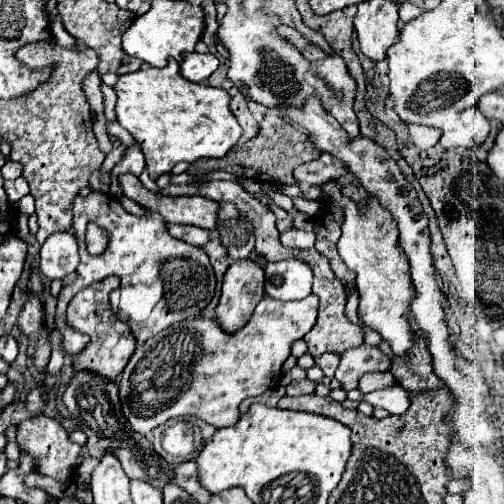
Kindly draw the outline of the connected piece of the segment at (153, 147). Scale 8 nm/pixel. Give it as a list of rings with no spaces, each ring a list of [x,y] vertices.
[[[176,60],[164,68],[142,68],[118,78],[116,120],[134,136],[146,156],[152,180],[168,174],[178,162],[222,158],[238,142],[242,128],[230,112],[230,96],[222,88],[194,84],[180,76]]]

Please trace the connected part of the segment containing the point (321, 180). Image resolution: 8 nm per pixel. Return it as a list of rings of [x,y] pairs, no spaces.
[[[322,154],[318,160],[302,164],[294,170],[294,180],[300,186],[324,186],[330,180],[336,180],[340,176],[344,176],[346,170],[340,166],[340,162],[336,162],[336,158],[332,158],[330,154]]]

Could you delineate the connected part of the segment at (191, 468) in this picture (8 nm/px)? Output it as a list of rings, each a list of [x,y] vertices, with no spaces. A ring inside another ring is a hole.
[[[182,462],[178,466],[174,466],[174,476],[172,482],[176,486],[180,486],[182,490],[186,490],[188,494],[196,494],[202,490],[200,482],[196,482],[196,462]]]

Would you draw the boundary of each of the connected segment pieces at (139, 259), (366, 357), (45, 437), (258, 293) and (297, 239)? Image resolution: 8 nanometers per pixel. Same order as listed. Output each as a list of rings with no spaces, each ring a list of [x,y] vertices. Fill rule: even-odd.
[[[90,192],[88,196],[76,196],[72,202],[72,228],[74,236],[80,246],[80,264],[76,268],[76,280],[70,286],[64,286],[58,298],[58,308],[56,308],[56,322],[58,328],[64,336],[64,348],[68,354],[80,352],[90,341],[87,334],[75,331],[66,323],[66,309],[68,302],[74,298],[76,292],[84,290],[90,282],[98,282],[106,276],[118,276],[122,280],[122,286],[138,284],[138,282],[154,282],[156,278],[162,280],[164,284],[164,298],[162,302],[152,310],[150,318],[146,322],[134,322],[128,320],[130,330],[138,342],[146,342],[148,338],[156,336],[164,328],[172,326],[174,322],[182,322],[188,318],[196,318],[212,300],[214,296],[214,270],[210,266],[210,260],[206,252],[198,246],[180,242],[168,234],[168,228],[160,214],[148,212],[146,216],[134,216],[126,212],[116,198],[110,198],[108,194],[100,192]],[[88,222],[96,222],[98,226],[106,228],[110,232],[110,244],[108,250],[102,256],[90,256],[86,250],[84,234]]]
[[[363,343],[357,348],[348,349],[340,356],[340,366],[335,378],[343,390],[358,388],[358,380],[369,372],[386,372],[390,370],[390,358],[380,352],[380,348],[368,348]]]
[[[28,418],[18,426],[18,444],[28,454],[40,458],[40,474],[52,478],[76,476],[80,446],[68,438],[60,422],[52,418]]]
[[[252,258],[234,262],[224,274],[222,296],[216,306],[216,322],[226,334],[240,330],[264,298],[264,266]]]
[[[290,228],[288,232],[284,232],[284,236],[280,236],[280,242],[284,242],[284,246],[298,248],[298,250],[314,248],[314,240],[316,236],[312,232],[306,232],[300,228]]]

